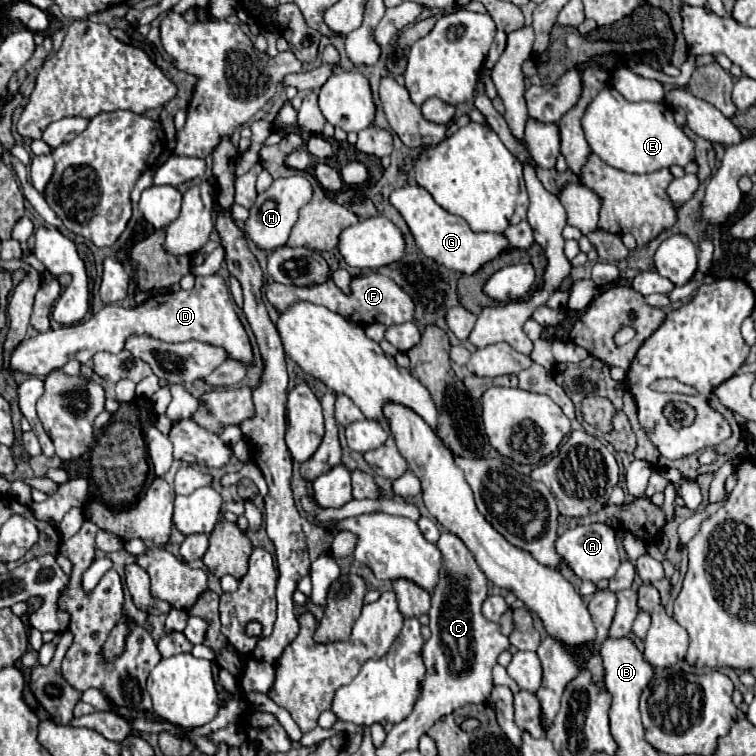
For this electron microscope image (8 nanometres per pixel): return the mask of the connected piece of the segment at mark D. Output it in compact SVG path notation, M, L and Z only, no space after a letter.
M198 276L192 290L156 294L148 298L144 304L128 310L122 308L120 304L110 304L104 306L86 322L74 326L62 326L58 330L48 330L34 338L26 338L14 348L10 356L10 370L28 376L46 376L54 368L62 368L70 360L78 360L86 364L92 360L96 352L102 350L118 354L124 350L126 340L134 334L154 336L164 342L186 342L186 340L206 342L224 348L228 360L236 360L244 368L254 366L254 354L252 354L248 334L234 310L234 302L230 302L230 290L224 278Z

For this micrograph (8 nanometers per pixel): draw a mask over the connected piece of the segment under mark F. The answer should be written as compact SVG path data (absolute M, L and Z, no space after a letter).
M364 274L364 276L354 278L350 296L342 294L332 280L328 280L320 286L314 286L314 288L306 288L306 286L304 288L294 288L294 286L284 286L284 284L278 284L278 282L270 282L266 286L266 296L274 304L276 310L286 310L290 304L294 304L298 300L308 300L312 304L322 304L328 310L338 312L344 318L348 318L348 320L352 320L360 326L368 326L368 324L374 324L374 322L382 322L386 326L392 326L392 324L408 322L414 316L412 298L400 286L396 286L390 278L386 278L382 274Z

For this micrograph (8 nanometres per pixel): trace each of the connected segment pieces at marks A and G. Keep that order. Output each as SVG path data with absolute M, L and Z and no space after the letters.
M586 524L586 526L576 526L566 530L562 536L556 540L556 552L562 558L562 562L580 578L580 580L610 580L618 566L620 566L620 554L618 554L618 544L614 538L614 530L606 524Z
M402 186L398 190L392 190L390 204L402 214L406 220L416 246L420 252L424 252L428 258L436 260L438 264L462 272L462 274L474 274L478 268L482 268L488 260L494 260L508 248L508 240L502 234L488 234L488 232L472 232L464 218L454 216L446 212L442 206L434 202L430 192L426 192L420 186Z

